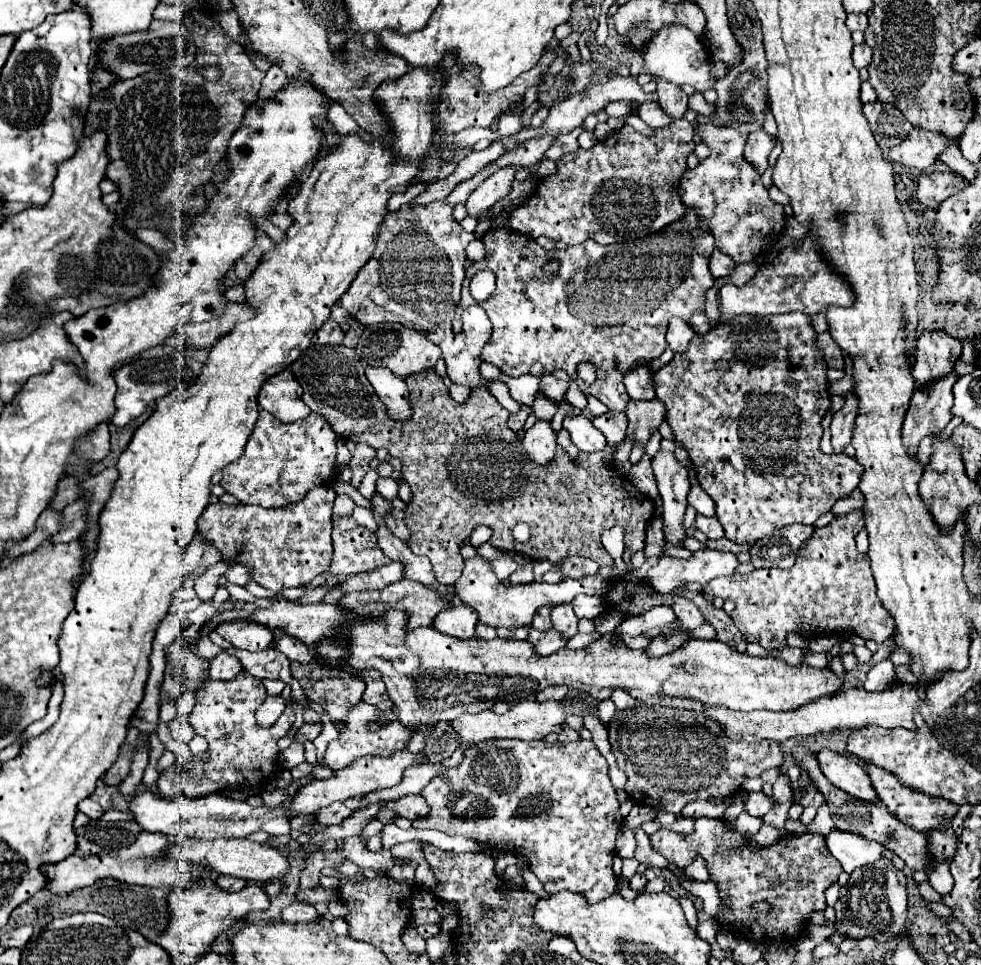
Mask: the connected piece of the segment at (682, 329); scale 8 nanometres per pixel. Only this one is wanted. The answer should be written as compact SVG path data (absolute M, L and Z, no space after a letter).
M673 318L669 322L669 328L667 328L667 344L669 348L675 352L675 354L681 354L685 352L685 348L689 346L691 338L695 336L695 332L691 330L691 326L687 322L683 322L681 318Z

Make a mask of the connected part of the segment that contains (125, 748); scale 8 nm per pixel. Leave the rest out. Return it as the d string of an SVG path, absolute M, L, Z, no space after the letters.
M129 726L129 734L127 734L125 744L123 744L121 750L119 750L119 758L117 758L117 760L113 762L113 766L103 774L103 782L105 782L105 784L109 784L109 786L121 784L121 782L127 778L129 766L131 766L131 756L133 756L133 746L135 746L137 742L141 742L141 740L139 740L139 732Z

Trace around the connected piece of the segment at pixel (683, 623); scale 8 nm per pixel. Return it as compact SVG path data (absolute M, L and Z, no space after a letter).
M675 596L675 604L673 604L673 612L677 616L677 622L683 630L687 632L693 632L695 628L703 626L705 624L705 618L703 614L695 608L695 604L691 604L689 600L685 600L683 596Z

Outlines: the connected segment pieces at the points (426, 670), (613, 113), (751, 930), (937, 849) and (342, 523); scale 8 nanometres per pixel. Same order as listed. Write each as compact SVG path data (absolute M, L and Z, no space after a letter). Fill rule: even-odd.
M273 598L273 606L269 610L257 610L251 620L267 626L269 630L281 630L303 640L307 646L315 646L323 636L347 634L351 656L341 660L351 668L375 668L381 672L389 696L393 704L399 708L399 720L419 730L423 726L435 726L441 720L455 720L463 712L481 712L485 708L493 708L497 702L517 704L529 698L535 692L545 690L547 686L565 684L583 694L593 696L595 700L607 700L613 688L623 688L635 700L647 706L667 706L667 708L687 708L687 710L705 710L705 706L723 706L729 710L753 712L753 710L797 710L805 704L811 704L815 698L835 694L841 688L841 678L837 678L831 670L817 670L813 666L789 666L779 658L751 658L747 654L737 654L733 648L719 640L687 640L681 648L661 658L649 658L643 650L629 650L623 644L613 644L611 634L593 642L589 648L579 650L559 650L549 656L537 656L533 646L527 640L505 640L495 638L491 642L467 638L459 640L453 636L445 636L437 632L433 626L423 626L413 632L405 632L405 614L397 610L389 610L381 620L353 618L347 626L347 612L337 608L337 604L307 604L297 606L285 598Z
M611 102L607 108L605 108L605 112L607 112L607 116L611 116L611 118L621 118L621 116L627 116L627 114L631 114L631 102Z
M697 818L693 834L659 830L651 836L651 844L661 856L669 858L669 862L673 862L679 869L689 866L697 856L705 858L707 870L709 870L709 880L717 884L719 898L721 898L721 906L719 906L719 912L715 916L717 924L719 926L725 924L727 930L741 934L749 940L757 940L757 942L777 940L779 946L785 942L795 942L801 936L803 926L807 924L807 916L811 912L821 912L827 908L825 890L831 884L835 884L839 874L843 872L841 864L837 864L837 858L833 858L831 852L827 850L825 838L819 834L801 834L801 836L787 834L781 840L777 840L775 844L757 850L755 844L751 844L739 832L729 828L729 824L725 824L723 820L711 820L711 818ZM755 902L767 902L771 906L771 910L769 912L755 912L753 910Z
M953 828L945 830L935 830L929 834L929 856L935 858L933 862L945 862L955 856L957 850L957 836Z
M351 518L333 522L333 548L329 576L337 576L337 580L391 564L381 548L377 548L377 536Z

